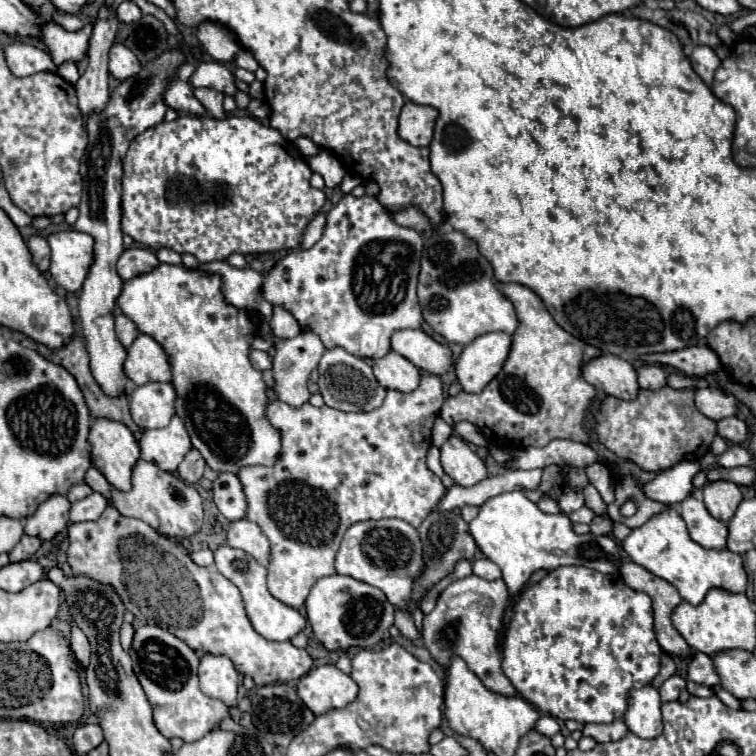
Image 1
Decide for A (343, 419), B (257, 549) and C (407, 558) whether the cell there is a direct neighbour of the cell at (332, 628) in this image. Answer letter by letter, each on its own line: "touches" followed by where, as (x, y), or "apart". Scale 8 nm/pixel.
A: touches (314, 584)
B: apart
C: touches (370, 584)

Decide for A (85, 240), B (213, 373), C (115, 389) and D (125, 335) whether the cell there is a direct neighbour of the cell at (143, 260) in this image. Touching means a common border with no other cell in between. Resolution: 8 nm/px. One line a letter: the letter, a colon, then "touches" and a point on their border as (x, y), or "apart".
A: apart
B: touches (141, 273)
C: touches (116, 264)
D: apart

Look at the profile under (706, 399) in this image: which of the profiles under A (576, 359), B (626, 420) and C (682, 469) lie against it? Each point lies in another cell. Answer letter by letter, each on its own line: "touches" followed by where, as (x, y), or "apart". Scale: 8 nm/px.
A: apart
B: touches (700, 410)
C: apart

